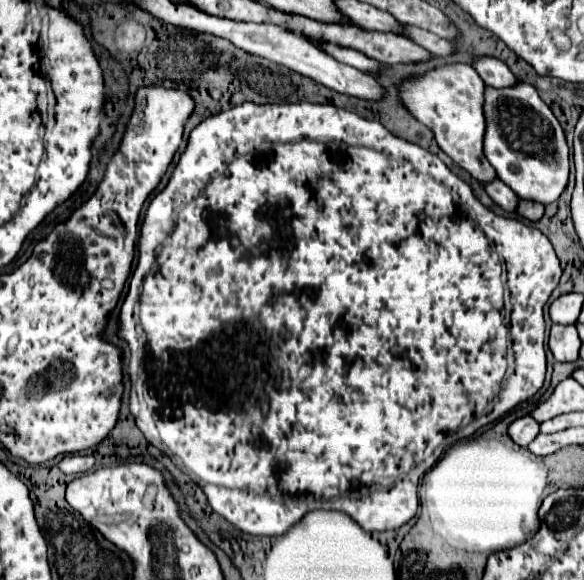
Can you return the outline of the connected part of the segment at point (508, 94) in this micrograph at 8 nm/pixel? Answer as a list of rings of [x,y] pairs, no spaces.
[[[520,81],[504,89],[486,85],[484,117],[484,155],[496,169],[498,177],[512,187],[518,197],[532,199],[542,205],[556,201],[568,183],[568,145],[558,119],[538,97],[536,89]]]

